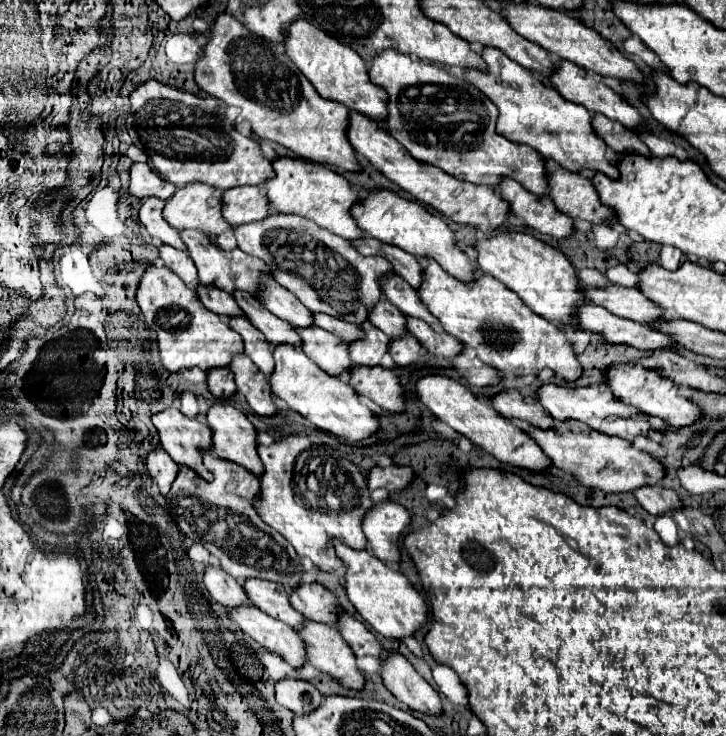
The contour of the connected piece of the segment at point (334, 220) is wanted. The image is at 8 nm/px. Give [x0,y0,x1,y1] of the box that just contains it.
[264,156,362,240]

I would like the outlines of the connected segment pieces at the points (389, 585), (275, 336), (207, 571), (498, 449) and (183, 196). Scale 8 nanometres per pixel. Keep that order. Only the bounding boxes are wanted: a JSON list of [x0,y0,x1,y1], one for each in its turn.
[[332,540,428,638],[232,290,300,346],[204,566,248,606],[416,374,550,472],[164,182,230,236]]

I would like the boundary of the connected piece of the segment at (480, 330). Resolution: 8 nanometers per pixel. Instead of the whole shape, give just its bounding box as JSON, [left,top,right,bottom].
[416,258,582,382]

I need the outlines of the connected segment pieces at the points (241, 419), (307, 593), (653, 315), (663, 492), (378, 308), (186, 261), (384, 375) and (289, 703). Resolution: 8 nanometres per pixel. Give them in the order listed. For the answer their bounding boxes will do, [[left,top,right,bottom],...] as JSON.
[[206,402,262,474],[288,582,338,626],[582,284,664,322],[634,484,682,516],[368,298,406,338],[158,244,198,286],[348,366,404,412],[276,676,324,714]]

